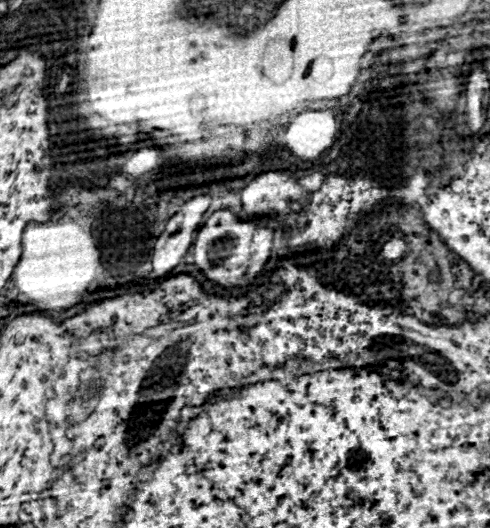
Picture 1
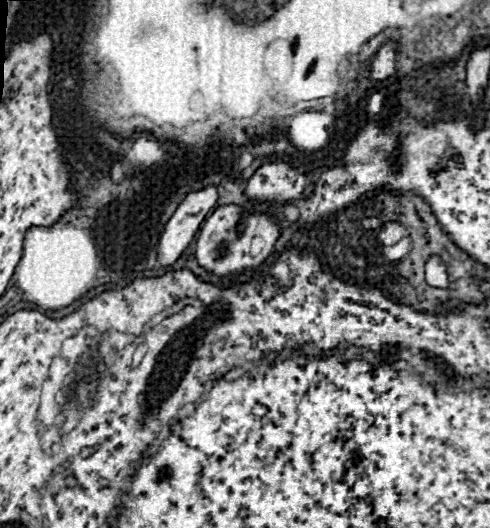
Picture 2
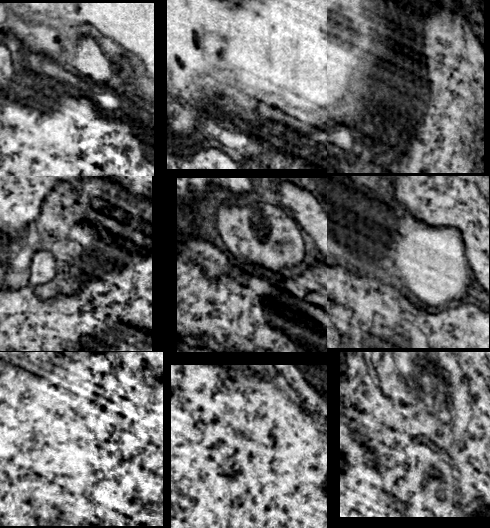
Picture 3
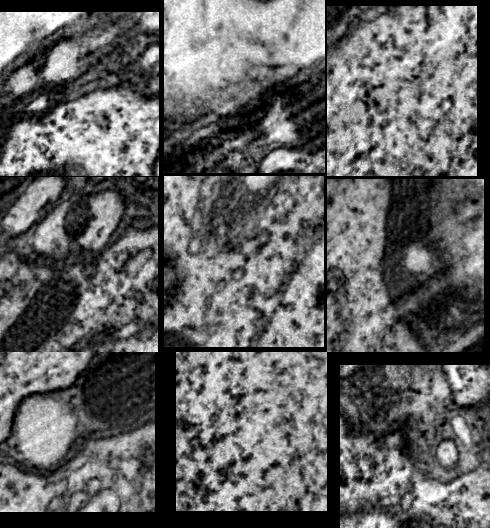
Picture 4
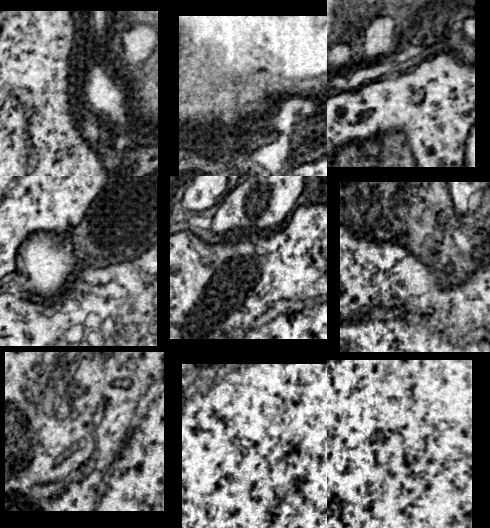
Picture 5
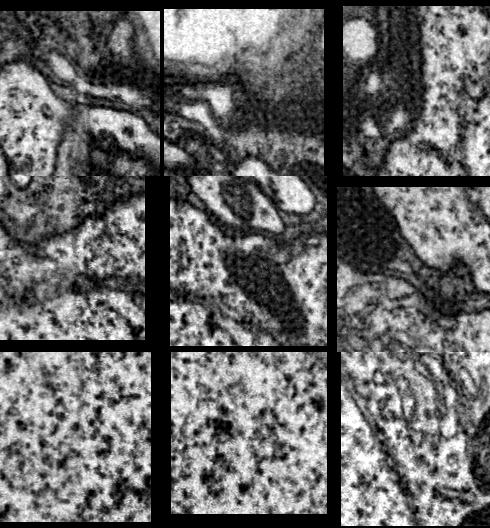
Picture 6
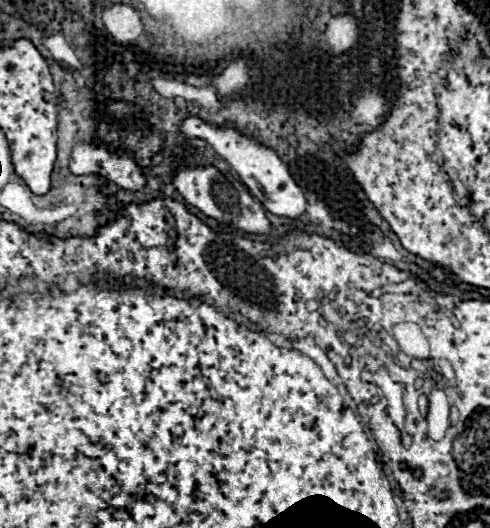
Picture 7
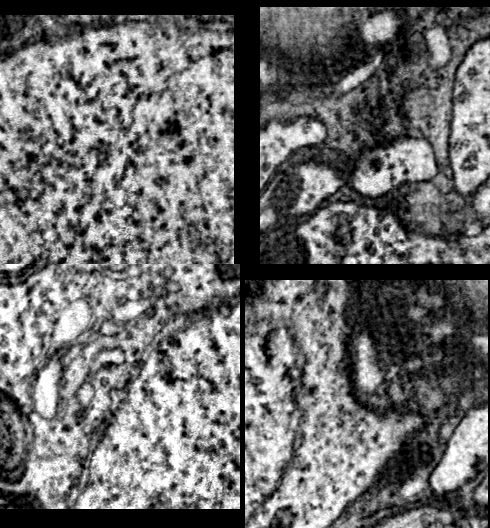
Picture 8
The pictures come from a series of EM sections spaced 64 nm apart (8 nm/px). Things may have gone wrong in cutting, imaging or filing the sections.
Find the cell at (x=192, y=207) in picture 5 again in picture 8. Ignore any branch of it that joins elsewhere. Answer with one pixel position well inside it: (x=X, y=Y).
(x=474, y=444)

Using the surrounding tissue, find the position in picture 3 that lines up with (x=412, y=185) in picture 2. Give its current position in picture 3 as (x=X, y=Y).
(x=65, y=184)

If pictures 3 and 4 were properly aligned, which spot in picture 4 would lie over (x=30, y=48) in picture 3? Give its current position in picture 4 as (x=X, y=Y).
(x=118, y=56)

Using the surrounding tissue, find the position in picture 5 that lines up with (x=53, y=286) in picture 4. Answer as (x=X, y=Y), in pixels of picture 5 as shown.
(x=228, y=272)

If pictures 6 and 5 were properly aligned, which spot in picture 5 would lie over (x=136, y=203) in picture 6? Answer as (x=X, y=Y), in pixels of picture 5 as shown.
(x=348, y=220)

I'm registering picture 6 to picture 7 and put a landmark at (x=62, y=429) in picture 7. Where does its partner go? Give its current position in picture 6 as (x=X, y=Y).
(x=50, y=422)

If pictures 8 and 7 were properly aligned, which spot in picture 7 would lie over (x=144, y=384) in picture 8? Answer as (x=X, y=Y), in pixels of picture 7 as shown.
(x=339, y=403)

